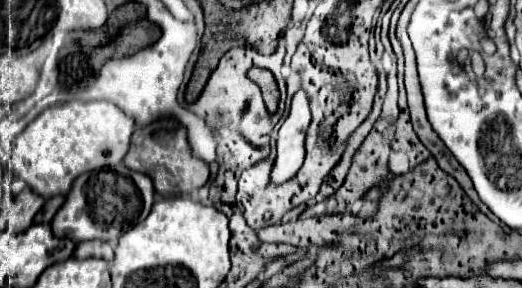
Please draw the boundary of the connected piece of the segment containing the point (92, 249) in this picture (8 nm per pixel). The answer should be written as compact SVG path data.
M82 241L76 245L74 251L76 259L88 259L88 257L100 257L104 261L112 261L114 249L106 241Z

